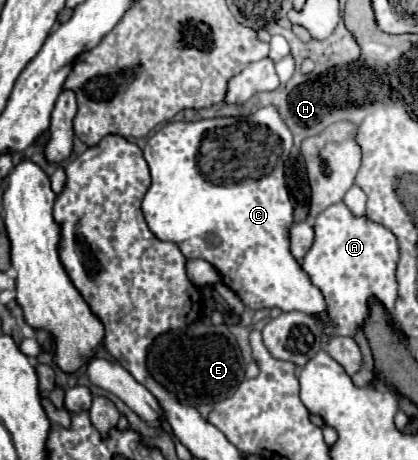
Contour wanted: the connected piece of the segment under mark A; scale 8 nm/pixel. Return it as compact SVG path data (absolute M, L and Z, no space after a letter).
M344 202L328 206L314 220L314 244L304 256L302 270L312 284L320 288L328 312L328 320L320 318L322 332L326 336L356 336L358 328L364 328L364 316L368 316L368 300L376 296L388 312L392 312L398 288L396 288L396 264L400 260L400 246L396 236L382 224L368 220L368 216L354 216Z

